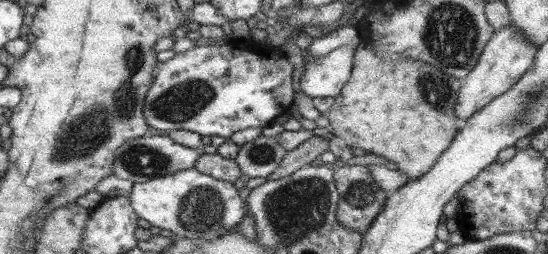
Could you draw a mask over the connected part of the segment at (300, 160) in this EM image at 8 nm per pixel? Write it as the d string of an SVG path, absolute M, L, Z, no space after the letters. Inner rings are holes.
M310 135L309 139L305 140L300 146L287 152L282 163L269 176L269 180L278 180L279 178L290 176L296 170L310 165L311 162L329 150L328 146L330 146L330 141L327 138Z

